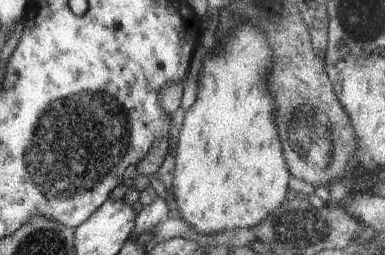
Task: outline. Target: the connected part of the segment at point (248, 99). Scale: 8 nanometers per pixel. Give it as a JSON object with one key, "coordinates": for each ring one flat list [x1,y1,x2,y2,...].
{"coordinates":[[249,18,232,31,224,49,208,53,202,61,197,77,197,98,186,111,176,148,173,190,180,207,178,213,194,231,206,233,208,237,226,229,253,228,292,194,288,188,291,173,274,123,276,107,264,89,264,75,268,79,268,71,272,69,272,47]]}

